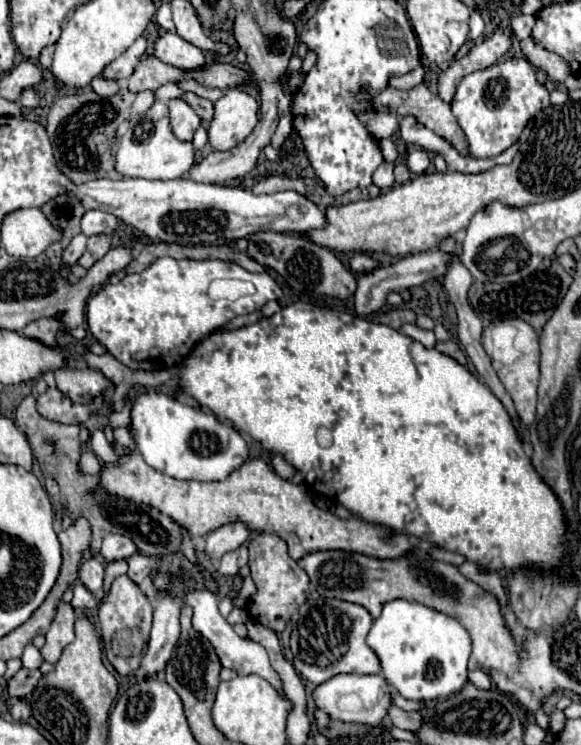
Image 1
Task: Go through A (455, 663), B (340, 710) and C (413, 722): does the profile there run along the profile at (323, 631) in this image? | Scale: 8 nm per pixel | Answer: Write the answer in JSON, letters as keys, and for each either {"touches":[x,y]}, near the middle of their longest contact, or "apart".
{"A":{"touches":[371,648]},"B":{"touches":[344,673]},"C":"apart"}

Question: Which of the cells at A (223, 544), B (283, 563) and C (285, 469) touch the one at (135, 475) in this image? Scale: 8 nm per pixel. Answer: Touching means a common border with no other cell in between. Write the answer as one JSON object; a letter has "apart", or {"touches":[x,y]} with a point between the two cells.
{"A":{"touches":[227,524]},"B":{"touches":[281,539]},"C":{"touches":[277,473]}}

